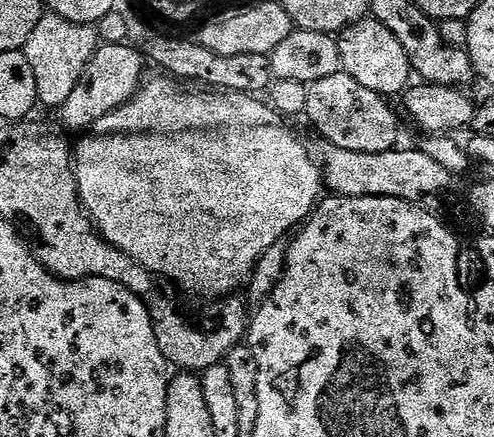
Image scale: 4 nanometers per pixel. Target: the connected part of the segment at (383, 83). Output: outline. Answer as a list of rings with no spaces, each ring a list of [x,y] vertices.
[[[366,18],[352,24],[340,33],[337,45],[341,51],[342,69],[348,76],[355,78],[359,86],[367,86],[367,90],[375,90],[386,98],[400,97],[410,87],[411,69],[407,54],[403,46],[399,46],[399,38],[395,38],[395,34],[391,34],[391,30],[387,30],[387,26],[378,20]]]

